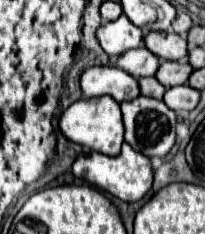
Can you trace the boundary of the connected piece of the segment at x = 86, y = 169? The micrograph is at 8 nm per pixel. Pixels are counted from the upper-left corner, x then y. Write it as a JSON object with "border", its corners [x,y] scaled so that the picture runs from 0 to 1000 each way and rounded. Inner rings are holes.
{"border":[[[600,611],[580,671],[532,671],[532,662],[502,662],[473,645],[395,654],[356,697],[356,748],[434,774],[444,791],[463,791],[620,868],[649,868],[649,859],[678,859],[688,842],[707,842],[707,825],[746,791],[746,722],[737,722],[727,671],[659,645],[620,611]]]}

